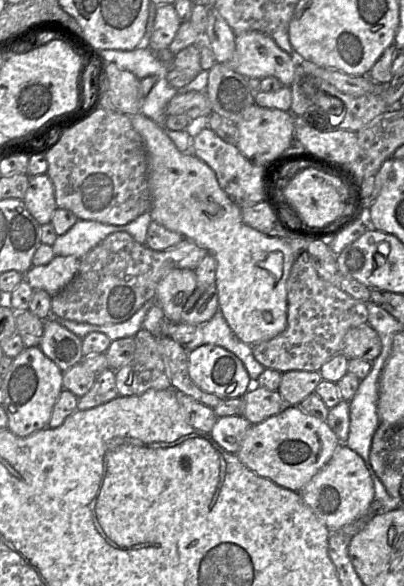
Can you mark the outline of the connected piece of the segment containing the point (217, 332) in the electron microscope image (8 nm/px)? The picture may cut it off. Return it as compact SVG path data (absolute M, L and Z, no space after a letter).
M219 309L208 322L197 325L195 337L183 346L192 351L205 344L218 345L234 353L243 362L252 381L266 369L254 358L252 347L235 335Z

